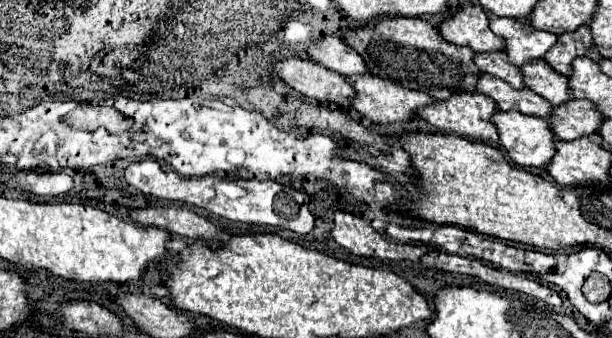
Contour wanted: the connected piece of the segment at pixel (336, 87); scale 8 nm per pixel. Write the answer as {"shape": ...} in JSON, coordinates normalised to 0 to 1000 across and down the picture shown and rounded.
{"shape":[[[472,169],[446,192],[449,222],[466,240],[472,257],[492,281],[518,299],[538,299],[554,317],[567,317],[567,299],[577,287],[577,257],[564,228],[544,216],[505,175]]]}

